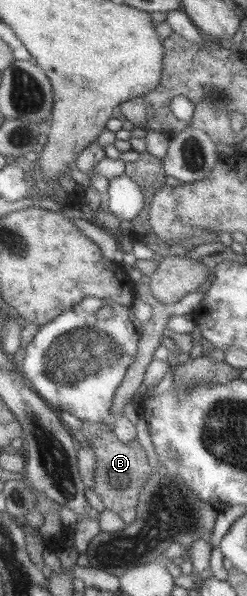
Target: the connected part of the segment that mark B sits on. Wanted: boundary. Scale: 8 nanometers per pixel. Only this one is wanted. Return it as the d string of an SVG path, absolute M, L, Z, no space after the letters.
M82 421L83 428L75 432L75 438L80 446L91 446L97 454L99 464L95 478L96 494L103 501L106 509L117 512L127 524L135 520L135 506L137 506L139 490L149 480L153 470L147 462L145 451L137 440L121 441L107 423L109 421Z

